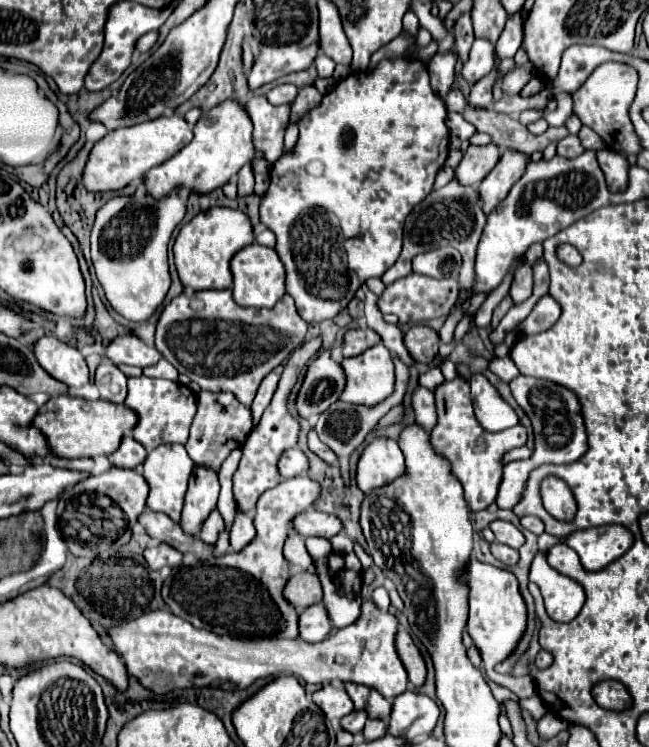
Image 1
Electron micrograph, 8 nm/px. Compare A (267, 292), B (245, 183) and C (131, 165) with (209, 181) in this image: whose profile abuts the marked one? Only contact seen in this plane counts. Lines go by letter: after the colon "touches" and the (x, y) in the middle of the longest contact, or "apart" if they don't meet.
A: apart
B: touches (243, 166)
C: touches (174, 153)

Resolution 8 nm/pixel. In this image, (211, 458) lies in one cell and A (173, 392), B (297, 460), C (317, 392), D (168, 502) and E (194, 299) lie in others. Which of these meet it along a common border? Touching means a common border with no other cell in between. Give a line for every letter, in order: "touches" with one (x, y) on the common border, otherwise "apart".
A: touches (192, 419)
B: apart
C: apart
D: touches (189, 454)
E: touches (230, 392)

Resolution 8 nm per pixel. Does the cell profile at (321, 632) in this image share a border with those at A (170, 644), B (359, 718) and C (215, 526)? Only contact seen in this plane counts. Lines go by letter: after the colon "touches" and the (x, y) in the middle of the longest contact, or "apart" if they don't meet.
A: touches (315, 642)
B: apart
C: apart

